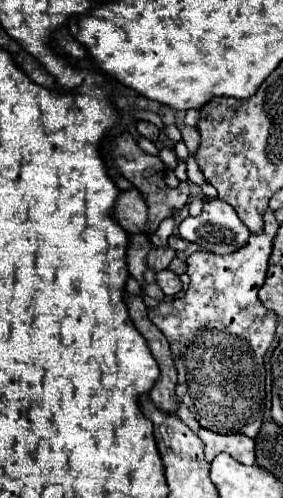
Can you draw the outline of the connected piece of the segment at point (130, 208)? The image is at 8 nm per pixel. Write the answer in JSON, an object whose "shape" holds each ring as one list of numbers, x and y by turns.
{"shape":[[123,191,115,203,115,219,129,233,143,233,147,225,147,203,145,197,137,191]]}

